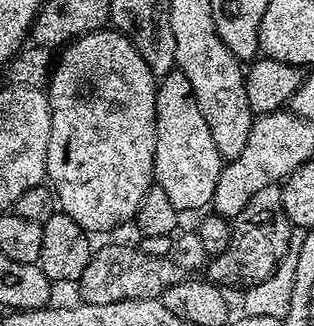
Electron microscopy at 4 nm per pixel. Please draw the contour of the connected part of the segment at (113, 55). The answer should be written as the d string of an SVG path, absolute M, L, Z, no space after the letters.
M102 30L89 32L86 36L80 36L60 49L55 63L51 69L47 95L49 97L49 109L51 110L51 142L47 142L47 170L45 175L48 183L57 198L60 211L67 213L79 226L90 234L96 232L109 232L120 224L125 224L136 217L139 210L139 202L143 202L143 194L154 183L153 163L155 162L155 138L157 137L157 115L155 114L155 102L157 101L158 77L153 75L152 70L143 62L139 50L131 41L116 30Z

